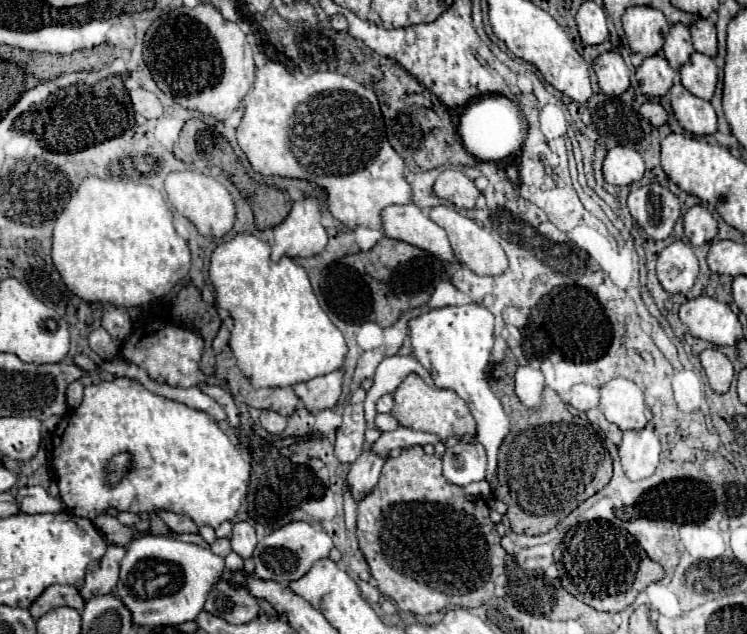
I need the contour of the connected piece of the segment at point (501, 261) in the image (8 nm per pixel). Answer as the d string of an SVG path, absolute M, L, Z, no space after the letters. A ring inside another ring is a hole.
M444 204L442 206L434 206L430 210L430 220L446 230L456 260L460 264L468 266L472 272L476 272L480 276L496 276L496 274L502 274L508 268L506 254L504 254L502 246L492 238L492 234L486 228L478 226L474 220L458 214L452 206L444 206Z

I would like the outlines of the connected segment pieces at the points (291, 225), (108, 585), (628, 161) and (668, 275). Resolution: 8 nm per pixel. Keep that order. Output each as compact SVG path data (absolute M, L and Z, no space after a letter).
M308 194L292 204L288 218L274 228L272 260L282 256L308 258L322 252L328 244L328 232L322 226L322 202Z
M108 544L108 550L102 556L100 566L86 574L84 588L80 590L84 600L88 600L96 594L110 594L114 590L114 586L118 584L118 570L120 570L120 562L124 558L124 552L126 552L126 546Z
M614 146L604 158L604 180L616 186L638 182L644 176L642 156L628 146Z
M674 240L658 256L658 280L670 294L688 292L698 276L698 260L688 244Z

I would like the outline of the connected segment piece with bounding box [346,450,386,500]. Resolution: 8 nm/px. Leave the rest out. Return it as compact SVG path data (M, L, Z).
M364 450L356 458L356 462L352 462L346 484L352 488L352 494L356 500L360 500L364 494L368 494L376 486L380 472L384 468L384 462L386 462L386 458L370 452L370 450Z

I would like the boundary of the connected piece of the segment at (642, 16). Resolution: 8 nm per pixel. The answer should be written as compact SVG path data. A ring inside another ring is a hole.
M630 6L622 16L622 26L632 52L654 56L662 50L670 30L666 16L652 6Z

